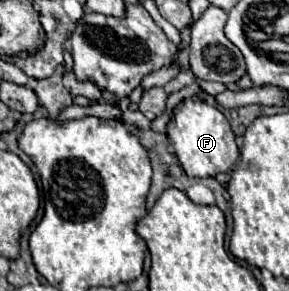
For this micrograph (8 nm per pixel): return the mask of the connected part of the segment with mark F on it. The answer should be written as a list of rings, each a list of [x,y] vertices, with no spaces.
[[[186,98],[182,100],[176,108],[174,108],[174,116],[168,124],[168,138],[170,138],[170,144],[174,146],[174,152],[184,168],[184,172],[192,178],[206,178],[206,176],[216,176],[220,172],[228,172],[232,170],[232,166],[238,162],[240,158],[240,152],[238,152],[238,146],[236,146],[236,136],[226,120],[226,116],[202,102],[202,100],[192,100],[192,98]]]

